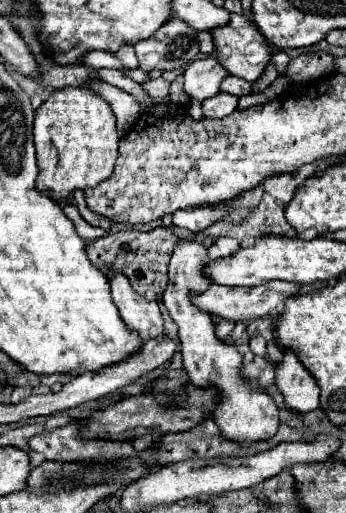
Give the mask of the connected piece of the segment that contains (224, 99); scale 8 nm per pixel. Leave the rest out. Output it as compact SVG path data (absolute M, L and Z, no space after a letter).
M220 92L208 100L202 102L202 112L206 118L224 118L228 114L232 114L238 106L238 98L226 92Z

